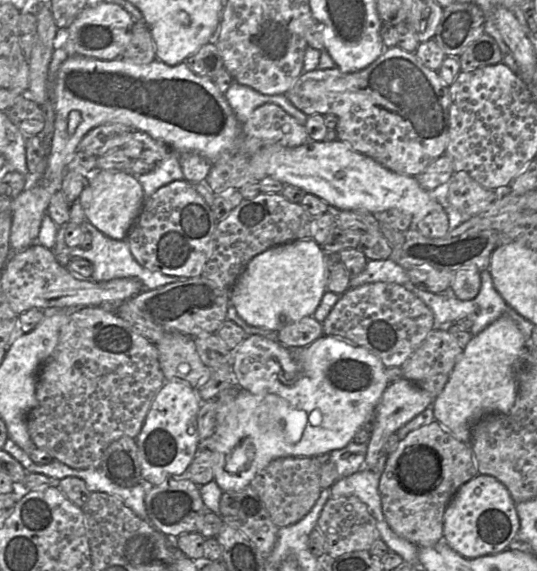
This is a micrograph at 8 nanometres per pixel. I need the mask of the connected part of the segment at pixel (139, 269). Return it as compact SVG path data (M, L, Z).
M88 221L84 222L82 226L84 232L89 232L92 235L92 249L84 250L81 247L76 247L73 249L66 248L65 251L55 251L53 248L55 258L61 266L67 268L70 263L70 259L73 258L87 259L93 265L93 274L91 277L93 281L105 282L120 278L138 278L143 284L144 291L154 290L170 283L175 283L188 279L185 277L168 276L160 272L150 271L139 265L138 262L134 259L131 254L127 239L111 239L105 236L98 229L96 229Z

